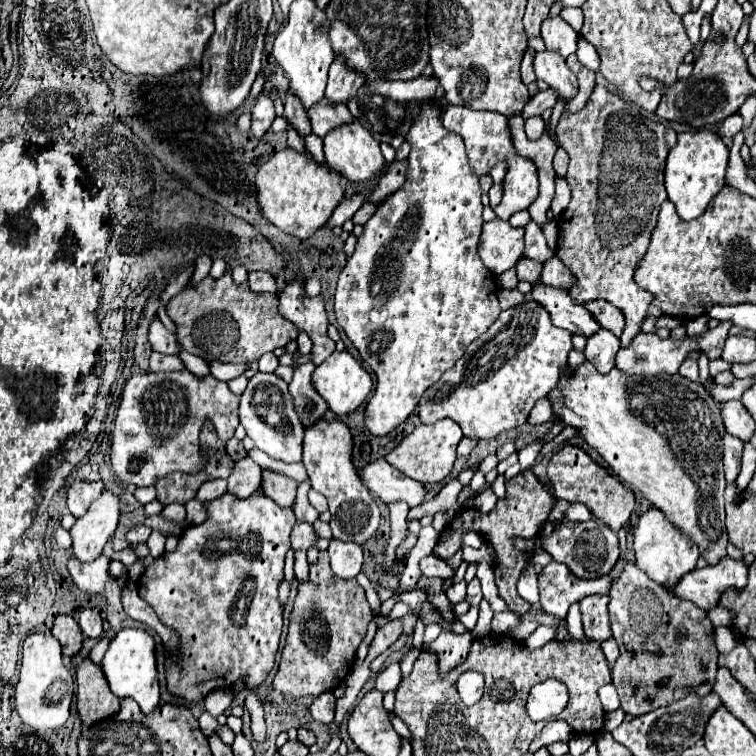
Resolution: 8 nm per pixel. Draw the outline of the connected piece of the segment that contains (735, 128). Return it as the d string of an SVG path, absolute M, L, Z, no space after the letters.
M731 115L729 119L725 119L719 127L717 127L717 135L719 137L733 137L733 135L737 135L739 131L741 131L741 123L743 123L743 119L739 117L739 115Z

